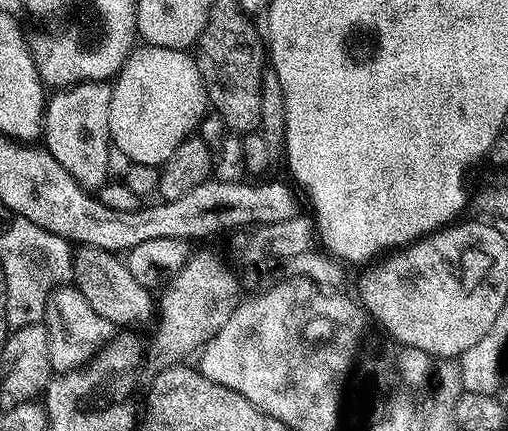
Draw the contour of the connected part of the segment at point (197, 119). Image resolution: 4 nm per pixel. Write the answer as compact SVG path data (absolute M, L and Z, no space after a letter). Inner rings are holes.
M142 43L131 49L112 85L112 103L108 111L110 140L113 148L117 152L119 149L127 157L127 162L161 167L170 158L172 151L176 151L176 147L180 147L180 143L184 143L184 139L197 130L207 112L206 88L197 60L184 49Z

